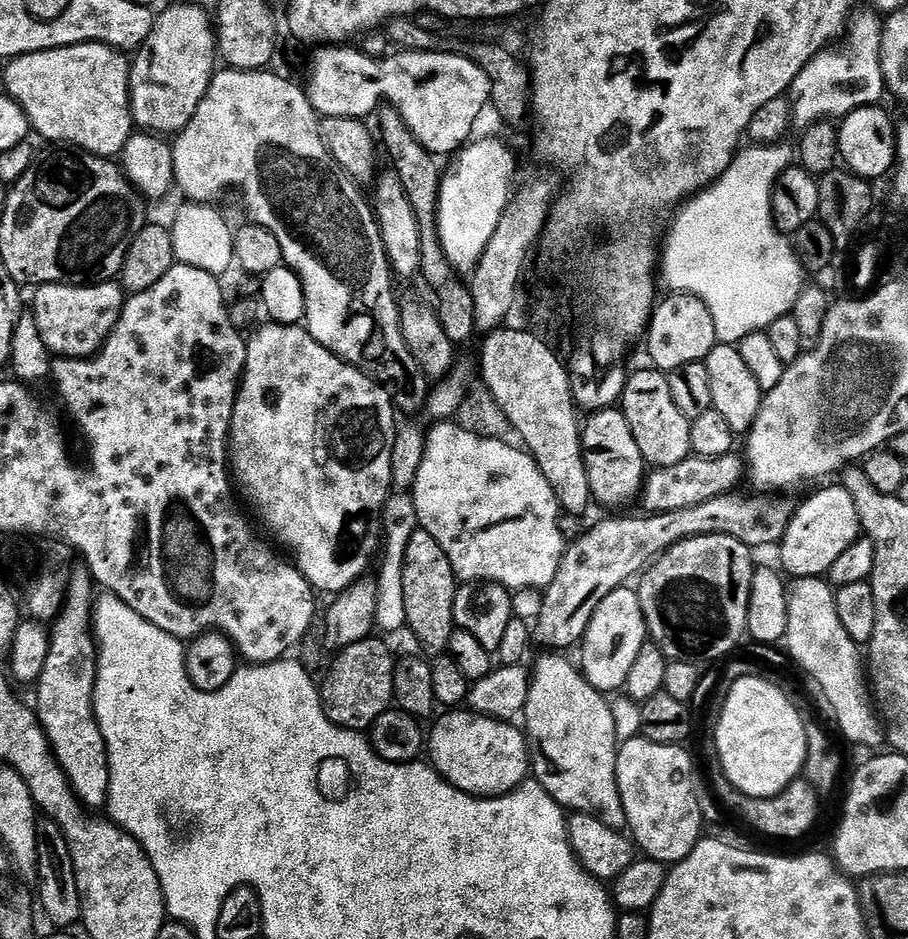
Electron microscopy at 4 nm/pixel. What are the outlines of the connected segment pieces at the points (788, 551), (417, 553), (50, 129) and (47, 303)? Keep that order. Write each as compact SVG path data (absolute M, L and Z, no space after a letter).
M844 486L824 488L821 492L814 493L793 514L792 521L788 525L784 524L782 529L783 536L778 541L781 564L779 567L789 577L792 575L792 578L805 576L820 578L831 573L838 558L852 548L850 546L855 542L856 535L860 536L862 532L855 510L855 500Z
M416 528L407 537L407 547L402 555L402 592L405 602L407 627L426 646L434 645L438 640L445 639L452 630L453 600L458 589L458 581L453 570L437 543L421 528Z
M84 43L69 48L50 49L48 52L26 53L9 59L4 68L3 91L16 101L16 106L27 116L31 131L73 144L73 149L84 154L105 158L119 157L123 146L133 135L132 113L128 106L129 61L123 51L109 45Z
M119 283L41 284L32 296L30 313L49 353L57 357L87 358L107 339L124 309L126 293Z

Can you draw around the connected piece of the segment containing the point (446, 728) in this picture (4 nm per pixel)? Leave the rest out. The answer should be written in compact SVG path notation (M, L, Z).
M460 710L445 711L445 716L433 726L432 733L427 733L426 752L429 752L429 754L432 755L432 760L430 759L431 767L435 768L436 771L439 772L440 777L443 778L443 780L447 780L448 783L455 786L458 790L469 792L472 796L498 796L502 792L512 791L512 789L515 788L517 784L521 783L521 781L523 781L530 772L529 757L526 755L526 744L522 739L521 733L519 731L516 733L515 730L511 728L513 726L511 723L505 722L501 719L492 719L488 716L473 715L473 713L468 710L463 710L464 712L456 711Z

